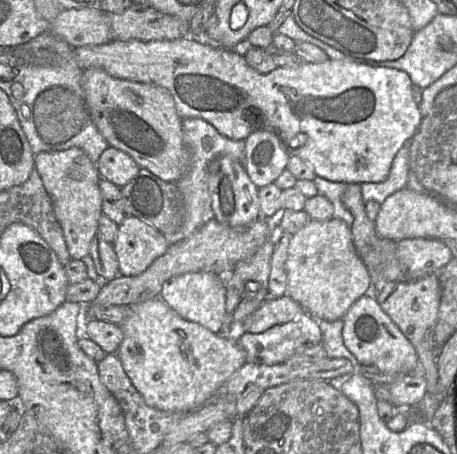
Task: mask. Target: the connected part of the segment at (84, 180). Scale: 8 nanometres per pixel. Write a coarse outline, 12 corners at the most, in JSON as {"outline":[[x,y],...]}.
{"outline":[[78,147],[35,155],[72,260],[102,214],[97,165]]}

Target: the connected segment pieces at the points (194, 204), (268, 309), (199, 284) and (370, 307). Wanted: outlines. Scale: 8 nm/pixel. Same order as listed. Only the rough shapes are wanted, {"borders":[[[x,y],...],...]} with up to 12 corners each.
{"borders":[[[183,118],[189,150],[176,182],[183,200],[169,245],[214,218],[208,165],[216,156],[244,164],[245,140],[231,140],[201,118]],[[287,295],[267,298],[241,322],[262,333],[304,309]],[[192,272],[163,283],[159,298],[213,333],[225,316],[225,276]],[[372,295],[343,317],[361,365],[412,374],[412,343]]]}

